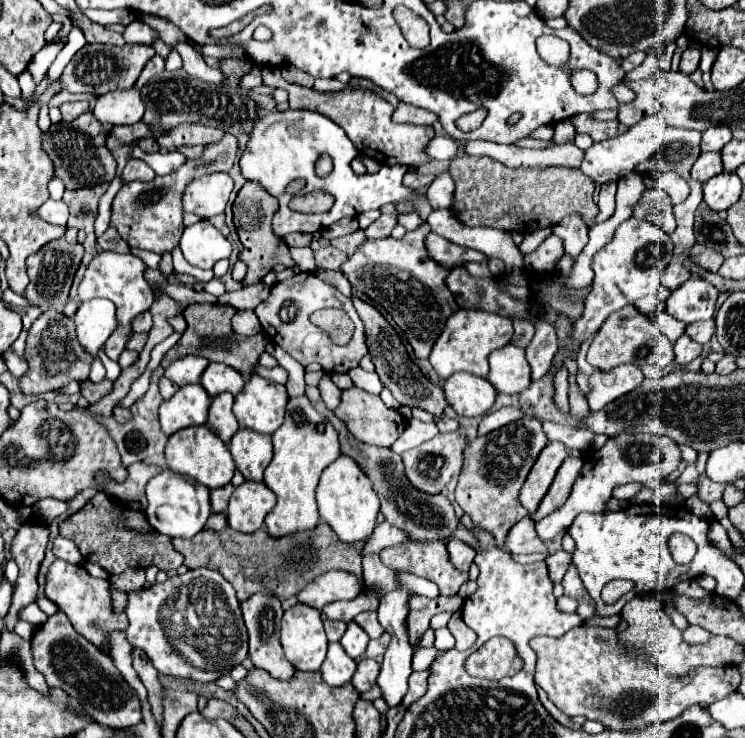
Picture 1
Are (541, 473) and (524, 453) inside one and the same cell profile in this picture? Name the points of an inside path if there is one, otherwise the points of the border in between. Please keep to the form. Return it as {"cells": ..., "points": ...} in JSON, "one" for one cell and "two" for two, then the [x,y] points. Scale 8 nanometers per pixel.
{"cells":"two","points":[[528,516],[528,511],[518,500],[518,494],[521,487],[525,484],[535,461],[537,461],[537,457],[547,446],[548,440]]}

